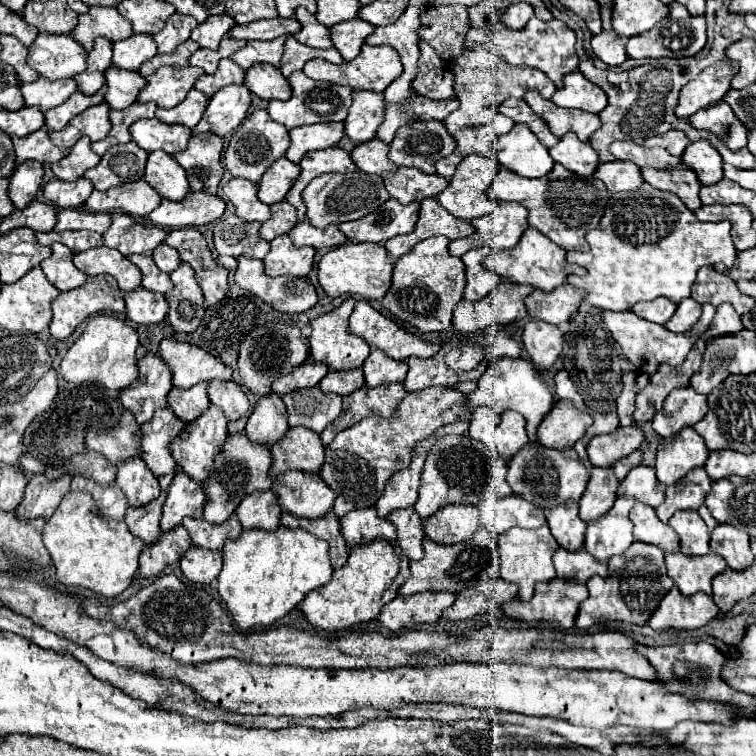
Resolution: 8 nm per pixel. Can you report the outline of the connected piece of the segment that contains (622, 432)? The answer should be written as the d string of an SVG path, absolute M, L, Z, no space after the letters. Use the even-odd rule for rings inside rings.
M616 428L610 434L602 434L602 436L594 436L594 440L590 440L586 452L592 464L602 466L602 468L610 468L612 464L616 464L620 458L626 458L630 452L634 452L634 448L638 448L642 444L644 436L640 428Z

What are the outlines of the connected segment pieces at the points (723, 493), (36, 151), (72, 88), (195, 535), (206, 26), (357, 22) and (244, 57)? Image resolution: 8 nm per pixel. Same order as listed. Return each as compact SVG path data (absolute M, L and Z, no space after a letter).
M718 480L712 484L708 496L706 496L706 506L710 510L710 514L718 520L718 522L730 522L736 524L738 520L732 514L732 498L734 498L734 486L730 480Z
M42 128L26 138L12 138L14 142L14 150L16 150L16 160L24 162L24 160L38 160L38 162L48 162L54 164L56 160L68 156L68 148L58 148L52 144L48 132Z
M40 76L36 82L22 84L20 90L22 90L22 96L26 100L26 106L36 106L42 112L46 112L46 110L66 102L78 90L78 86L72 78L52 82L52 80L46 80Z
M230 516L222 524L210 524L206 520L186 518L182 520L182 526L188 530L192 544L206 550L220 550L226 540L234 540L242 532L242 526L238 524L238 520L234 520L234 516Z
M220 14L220 16L210 16L206 22L198 24L192 30L192 40L198 42L202 48L210 48L216 50L220 40L226 36L226 32L234 26L236 22L228 16L228 14Z
M360 18L334 24L330 28L330 38L344 60L352 60L360 54L360 48L368 34L374 32L374 26L370 22L364 22Z
M286 36L274 38L270 42L260 42L260 40L252 42L250 40L244 48L240 48L232 54L232 60L244 70L248 70L254 64L272 64L272 66L278 68L280 58L282 58L284 42L286 42Z

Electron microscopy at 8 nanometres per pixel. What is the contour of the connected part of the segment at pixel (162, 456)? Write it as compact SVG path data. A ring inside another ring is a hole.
M170 408L154 412L154 418L142 428L142 460L152 470L154 476L164 476L176 472L174 458L170 454L170 442L182 432L184 424L178 420Z

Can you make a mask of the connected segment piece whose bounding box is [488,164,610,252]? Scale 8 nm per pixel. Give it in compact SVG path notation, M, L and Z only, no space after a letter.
M556 164L548 176L542 178L524 178L506 168L500 168L492 180L488 194L496 202L518 202L528 210L528 224L548 236L554 244L564 250L586 252L584 236L594 230L608 206L610 194L598 180L580 178L566 170L562 164Z

